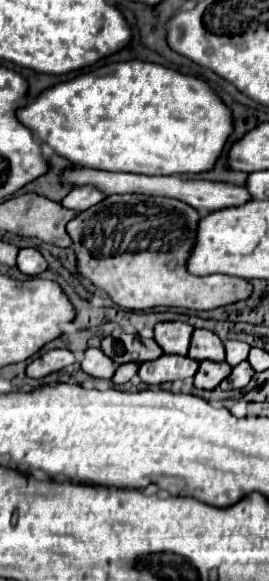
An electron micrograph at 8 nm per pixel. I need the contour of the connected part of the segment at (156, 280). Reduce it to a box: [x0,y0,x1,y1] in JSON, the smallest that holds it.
[67,195,253,309]

